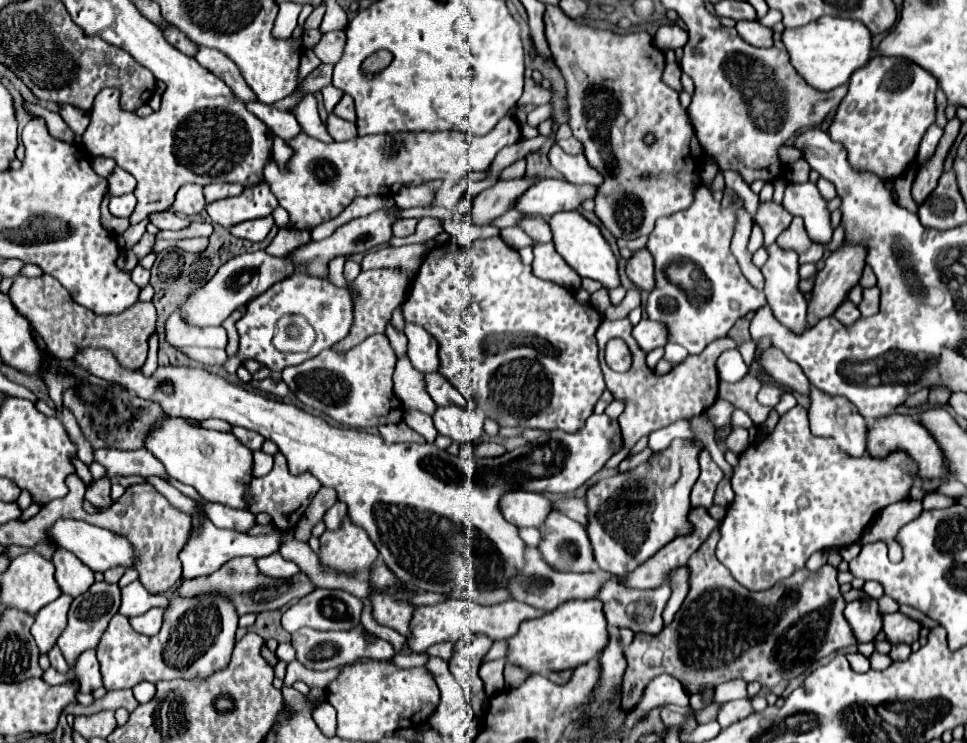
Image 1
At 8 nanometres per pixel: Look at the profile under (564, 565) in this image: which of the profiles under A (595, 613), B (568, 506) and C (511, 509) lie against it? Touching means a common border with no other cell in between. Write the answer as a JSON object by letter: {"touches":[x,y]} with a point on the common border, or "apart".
{"A":"apart","B":{"touches":[571,518]},"C":{"touches":[546,519]}}

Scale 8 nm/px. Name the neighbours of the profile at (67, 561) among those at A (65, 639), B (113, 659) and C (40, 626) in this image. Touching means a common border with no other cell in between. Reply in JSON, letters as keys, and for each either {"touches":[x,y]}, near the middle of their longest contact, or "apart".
{"A":{"touches":[84,591]},"B":"apart","C":{"touches":[67,595]}}

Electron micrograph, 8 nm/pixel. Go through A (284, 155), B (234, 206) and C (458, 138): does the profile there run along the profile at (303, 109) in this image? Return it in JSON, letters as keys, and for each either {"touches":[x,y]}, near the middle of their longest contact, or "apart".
{"A":"apart","B":"apart","C":{"touches":[317,138]}}

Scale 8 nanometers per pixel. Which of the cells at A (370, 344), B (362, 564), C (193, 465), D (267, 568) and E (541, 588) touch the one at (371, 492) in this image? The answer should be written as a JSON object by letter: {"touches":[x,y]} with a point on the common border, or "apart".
{"A":{"touches":[343,425]},"B":{"touches":[367,535]},"C":{"touches":[181,417]},"D":"apart","E":{"touches":[521,570]}}

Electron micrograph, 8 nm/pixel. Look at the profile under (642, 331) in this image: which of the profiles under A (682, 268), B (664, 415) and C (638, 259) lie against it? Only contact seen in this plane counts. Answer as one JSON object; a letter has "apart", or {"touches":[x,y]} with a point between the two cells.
{"A":{"touches":[661,323]},"B":{"touches":[636,341]},"C":"apart"}

